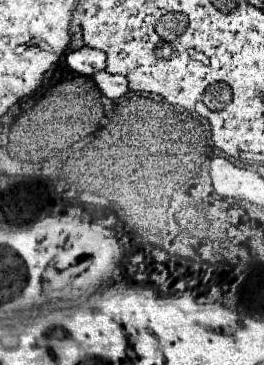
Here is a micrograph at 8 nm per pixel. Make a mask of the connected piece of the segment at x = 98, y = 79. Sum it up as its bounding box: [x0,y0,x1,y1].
[91,70,127,98]

